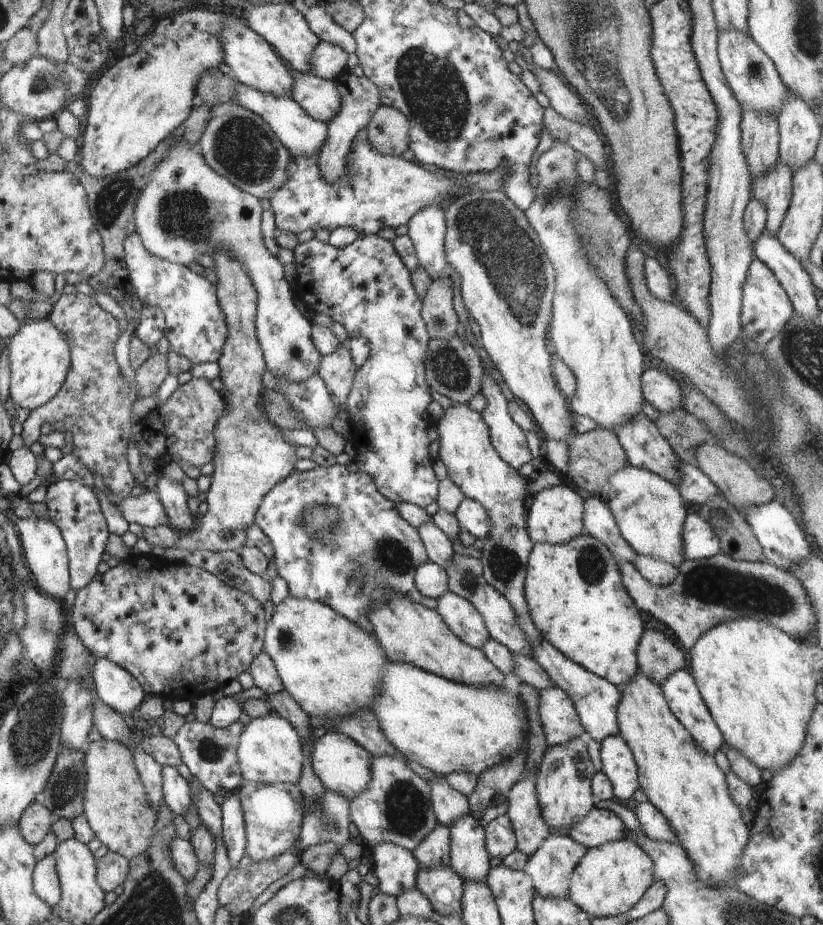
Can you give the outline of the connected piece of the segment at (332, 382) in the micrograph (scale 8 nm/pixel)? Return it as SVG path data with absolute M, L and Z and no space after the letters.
M345 344L338 345L338 348L321 356L319 364L319 375L322 376L334 406L344 407L350 394L356 374L357 366L351 357L350 349Z

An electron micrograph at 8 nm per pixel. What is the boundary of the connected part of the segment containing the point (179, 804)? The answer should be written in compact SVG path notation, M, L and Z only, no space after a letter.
M164 766L161 770L163 782L163 800L172 813L184 816L192 804L188 781L184 779L176 767Z

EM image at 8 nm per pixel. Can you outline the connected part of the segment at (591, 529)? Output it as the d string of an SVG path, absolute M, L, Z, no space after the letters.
M600 496L584 500L583 524L585 532L600 540L612 552L617 562L634 562L636 553L622 538L610 509Z

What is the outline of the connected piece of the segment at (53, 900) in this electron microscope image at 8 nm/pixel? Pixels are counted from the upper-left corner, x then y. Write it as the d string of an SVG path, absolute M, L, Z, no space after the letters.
M48 855L39 860L34 870L34 888L39 897L51 906L60 902L60 883L56 860Z

